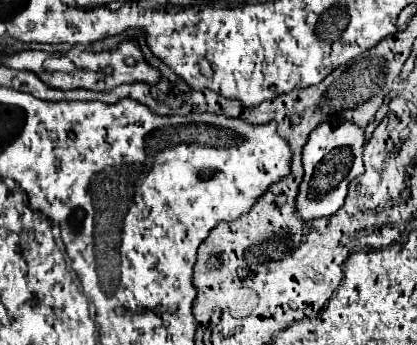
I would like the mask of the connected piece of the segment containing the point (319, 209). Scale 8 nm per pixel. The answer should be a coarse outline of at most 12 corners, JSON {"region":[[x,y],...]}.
{"region":[[321,123],[303,147],[303,223],[331,217],[363,171],[363,129]]}

